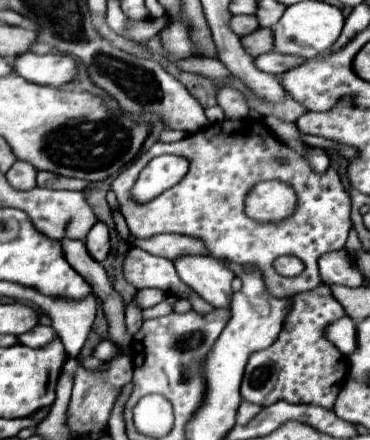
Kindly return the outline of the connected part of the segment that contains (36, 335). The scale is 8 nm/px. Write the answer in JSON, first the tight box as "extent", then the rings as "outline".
{"extent":[17,325,57,347],"outline":[[[35,325],[35,329],[31,329],[31,331],[23,333],[23,335],[19,335],[17,341],[23,343],[23,345],[29,345],[29,347],[41,347],[43,343],[49,343],[49,341],[53,341],[55,337],[57,337],[57,333],[55,333],[53,327]]]}

